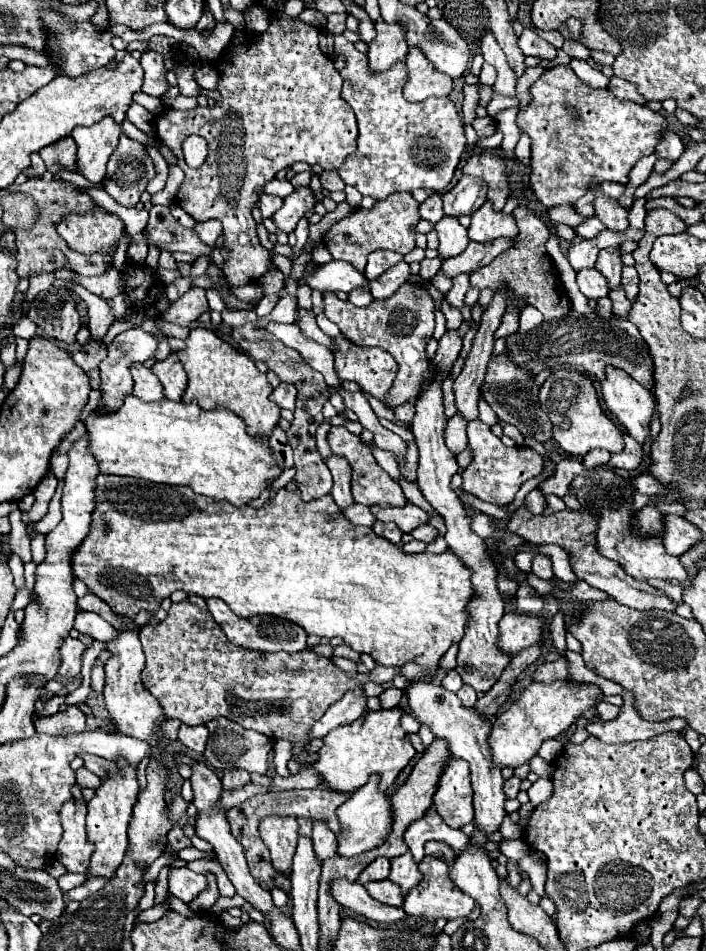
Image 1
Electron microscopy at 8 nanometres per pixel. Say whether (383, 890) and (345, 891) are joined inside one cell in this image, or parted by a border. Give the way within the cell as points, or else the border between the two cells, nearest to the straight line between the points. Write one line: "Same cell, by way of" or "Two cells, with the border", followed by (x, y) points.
Two cells, with the border (364, 885), (366, 893), (369, 893), (369, 896), (371, 896), (371, 898), (378, 900), (379, 902), (381, 902), (381, 904), (402, 907)

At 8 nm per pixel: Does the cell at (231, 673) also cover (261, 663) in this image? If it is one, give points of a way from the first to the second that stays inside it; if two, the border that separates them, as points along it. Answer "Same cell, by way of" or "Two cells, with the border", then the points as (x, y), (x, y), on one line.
Same cell, by way of (240, 670)

